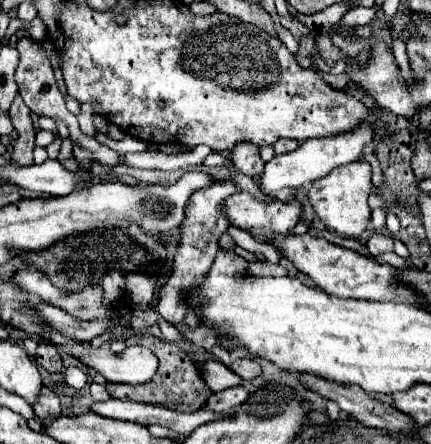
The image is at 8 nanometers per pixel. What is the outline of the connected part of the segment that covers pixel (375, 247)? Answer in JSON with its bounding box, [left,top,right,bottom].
[366,234,410,258]

